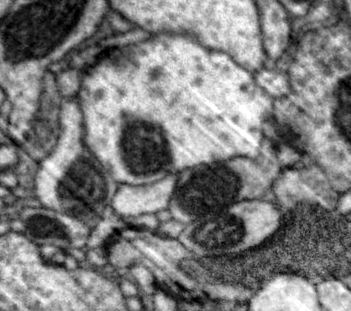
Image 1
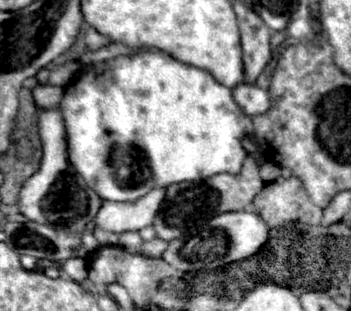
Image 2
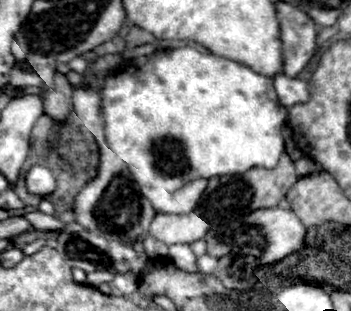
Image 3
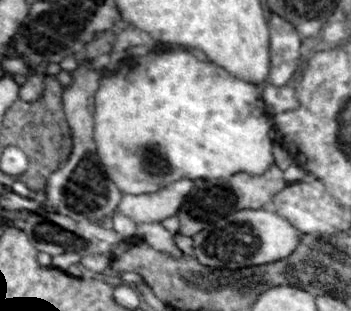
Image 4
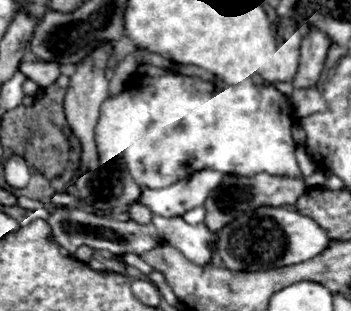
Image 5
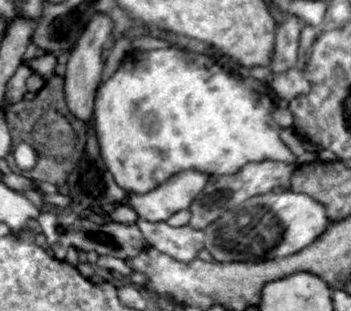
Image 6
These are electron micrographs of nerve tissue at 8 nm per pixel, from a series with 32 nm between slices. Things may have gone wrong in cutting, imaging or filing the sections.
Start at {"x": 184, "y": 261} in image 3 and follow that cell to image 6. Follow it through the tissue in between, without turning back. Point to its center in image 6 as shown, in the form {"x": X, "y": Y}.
{"x": 181, "y": 243}

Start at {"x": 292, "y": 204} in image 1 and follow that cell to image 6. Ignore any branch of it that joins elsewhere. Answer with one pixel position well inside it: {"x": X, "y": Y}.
{"x": 345, "y": 191}

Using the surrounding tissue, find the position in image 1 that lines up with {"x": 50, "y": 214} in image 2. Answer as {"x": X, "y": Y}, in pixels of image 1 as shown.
{"x": 68, "y": 199}

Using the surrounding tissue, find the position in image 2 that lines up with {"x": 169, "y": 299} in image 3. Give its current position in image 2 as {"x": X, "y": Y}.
{"x": 121, "y": 286}

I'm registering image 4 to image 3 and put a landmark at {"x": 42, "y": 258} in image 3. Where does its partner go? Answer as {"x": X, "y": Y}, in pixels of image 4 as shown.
{"x": 8, "y": 241}

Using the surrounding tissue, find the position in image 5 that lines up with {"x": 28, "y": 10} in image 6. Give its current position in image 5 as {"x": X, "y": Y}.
{"x": 32, "y": 14}

